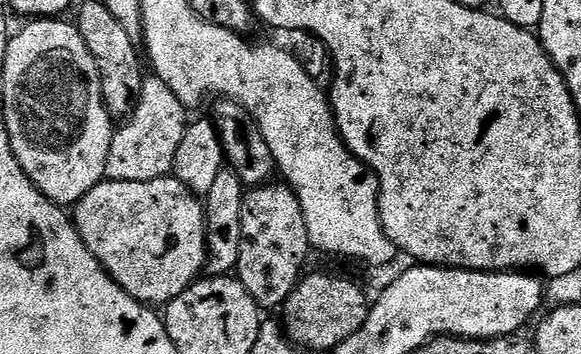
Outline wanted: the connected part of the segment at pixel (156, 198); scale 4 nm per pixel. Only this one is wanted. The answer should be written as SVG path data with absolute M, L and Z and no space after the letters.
M169 176L149 182L99 182L76 203L74 221L86 248L127 294L145 304L167 304L182 296L205 269L205 213L198 195Z

